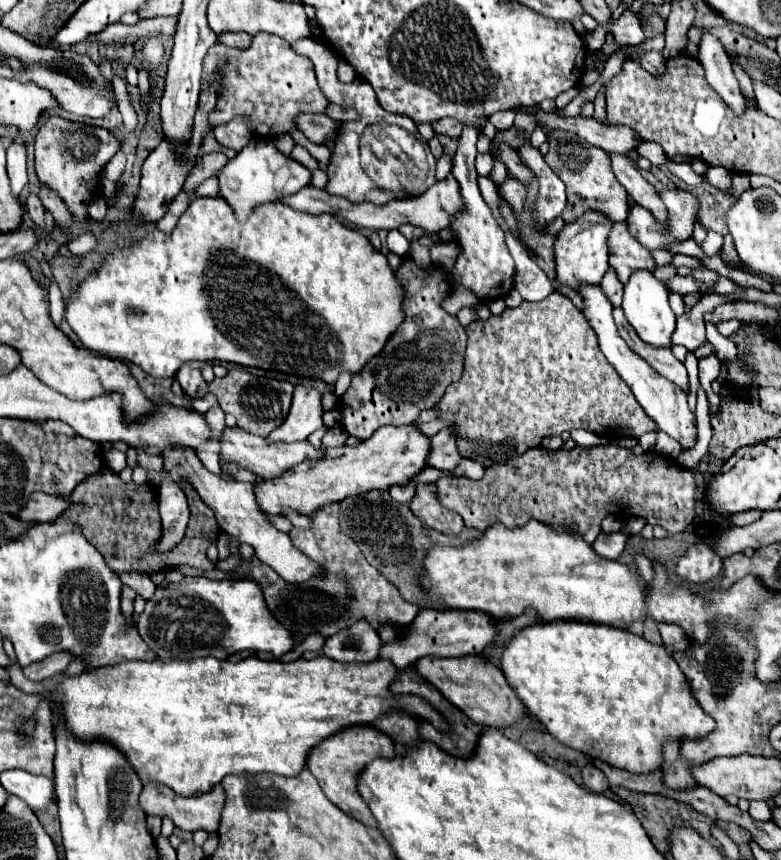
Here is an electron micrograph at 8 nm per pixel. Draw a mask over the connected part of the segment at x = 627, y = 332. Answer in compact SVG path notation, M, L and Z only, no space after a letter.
M614 309L614 323L618 327L618 333L620 337L628 343L628 347L638 353L644 361L648 361L648 365L660 373L662 377L670 379L672 383L676 383L680 389L684 389L686 393L690 391L690 385L688 385L688 373L686 373L686 367L684 363L680 363L670 349L654 349L650 345L646 345L644 341L640 341L640 337L636 337L636 331L628 325L622 309Z

